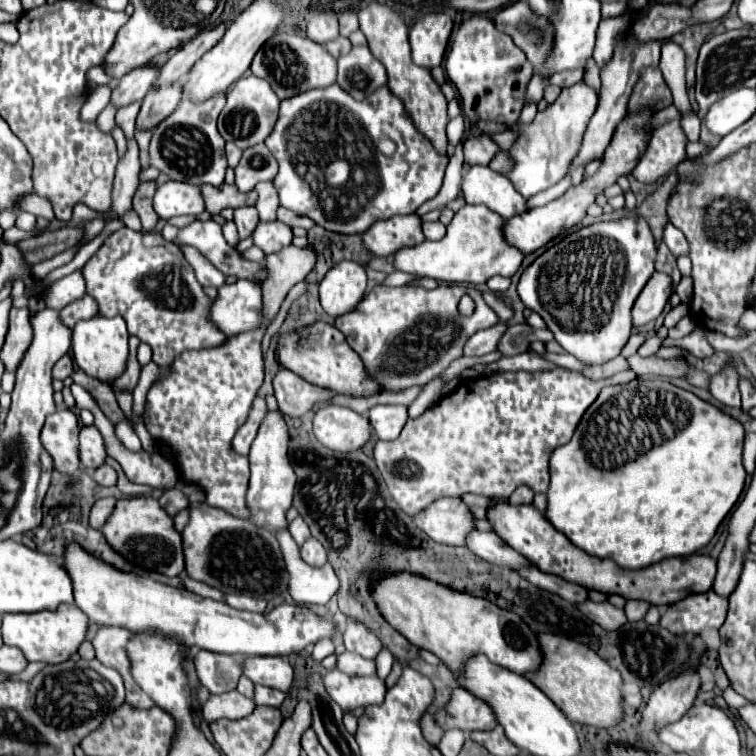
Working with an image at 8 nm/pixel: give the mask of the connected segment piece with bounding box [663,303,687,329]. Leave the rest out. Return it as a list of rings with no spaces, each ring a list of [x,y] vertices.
[[[681,303],[681,305],[677,305],[677,307],[673,307],[673,309],[665,315],[665,323],[663,323],[663,325],[665,325],[667,329],[675,327],[675,325],[677,325],[677,321],[679,321],[685,313],[687,313],[687,309],[685,309],[685,305],[683,305],[683,303]]]

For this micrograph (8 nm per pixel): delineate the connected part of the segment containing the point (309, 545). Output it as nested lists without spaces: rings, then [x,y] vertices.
[[[309,537],[303,545],[301,545],[301,559],[313,567],[319,567],[327,561],[327,555],[325,555],[325,549],[321,547],[321,543],[313,537]]]

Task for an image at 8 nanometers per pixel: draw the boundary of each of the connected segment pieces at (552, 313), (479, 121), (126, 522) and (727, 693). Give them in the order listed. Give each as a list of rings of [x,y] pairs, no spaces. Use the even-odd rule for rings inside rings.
[[[631,213],[615,221],[597,221],[569,233],[565,239],[537,257],[521,275],[517,293],[525,307],[539,313],[553,331],[555,341],[573,357],[589,365],[603,365],[615,359],[631,335],[631,307],[645,283],[655,273],[655,237],[645,217]]]
[[[471,15],[461,23],[445,57],[445,71],[459,89],[463,113],[469,117],[471,125],[487,133],[505,131],[515,125],[523,109],[525,85],[531,79],[533,65],[513,39],[507,33],[501,33],[489,17]]]
[[[151,495],[119,499],[113,513],[101,527],[101,533],[109,547],[113,547],[113,551],[117,551],[123,559],[133,565],[139,565],[145,571],[155,571],[167,577],[177,577],[185,571],[181,535],[173,529],[173,519]]]
[[[731,686],[723,690],[723,698],[725,699],[726,703],[732,709],[739,709],[740,707],[744,706],[746,703],[750,703],[750,701],[746,700],[741,695],[738,695]]]

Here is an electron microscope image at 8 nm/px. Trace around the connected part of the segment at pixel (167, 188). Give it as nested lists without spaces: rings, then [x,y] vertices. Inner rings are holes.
[[[165,181],[155,191],[153,209],[161,219],[171,219],[175,215],[199,215],[205,211],[205,203],[197,185]]]

